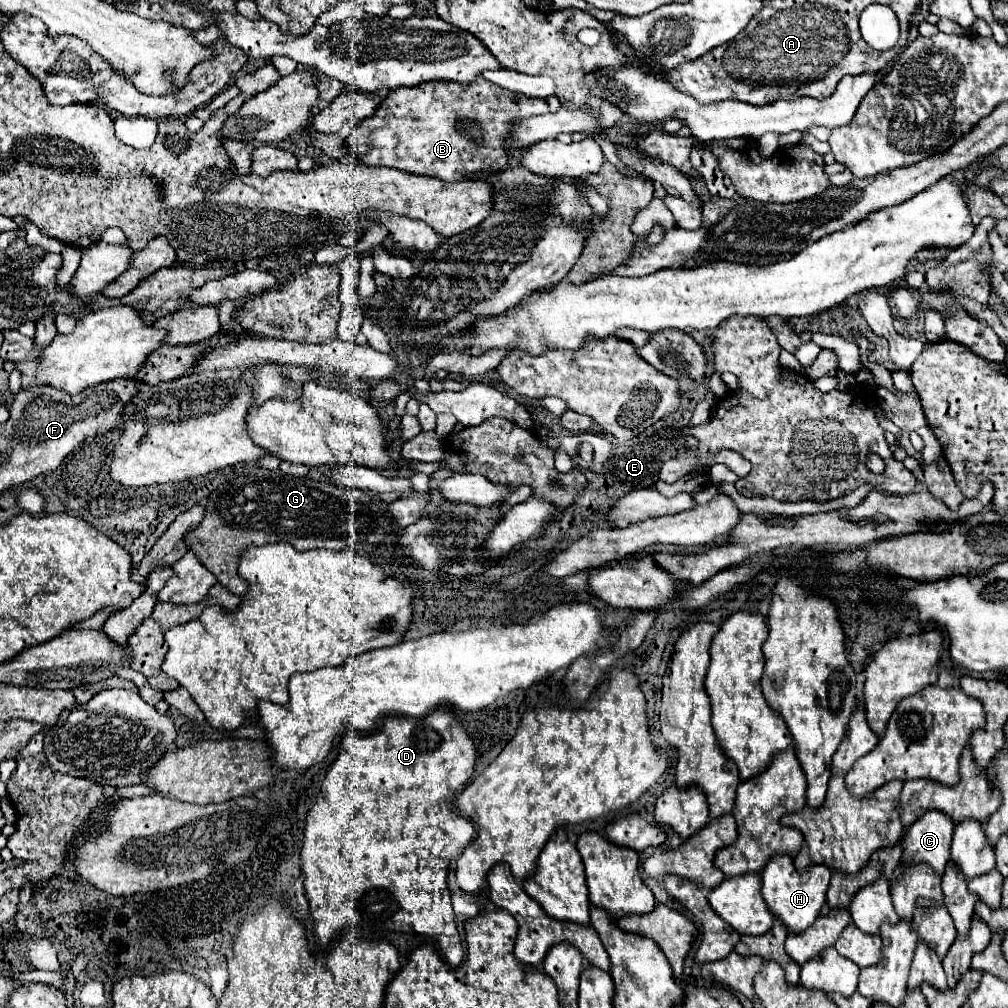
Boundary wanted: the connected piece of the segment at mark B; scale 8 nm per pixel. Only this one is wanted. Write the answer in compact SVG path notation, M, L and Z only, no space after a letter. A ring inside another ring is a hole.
M472 80L472 84L456 84L456 82L428 82L420 84L416 88L394 88L392 92L386 94L384 104L376 108L368 120L360 122L360 126L354 128L354 132L346 138L348 152L356 160L368 166L390 166L390 168L400 168L404 172L412 174L422 174L422 176L432 176L440 178L444 182L456 182L462 180L464 176L480 170L504 170L508 162L508 154L502 148L502 140L510 130L510 122L514 118L524 118L524 116L536 116L536 114L546 114L548 104L542 98L522 98L522 100L498 100L496 98L496 84L488 80ZM466 116L472 118L480 124L482 134L484 134L484 144L478 146L474 140L468 140L468 136L460 134L456 130L456 118Z

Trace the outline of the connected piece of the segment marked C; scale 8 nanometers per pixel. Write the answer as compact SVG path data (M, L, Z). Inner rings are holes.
M926 812L912 824L904 834L904 864L926 862L934 868L936 874L944 872L946 862L950 860L950 844L954 834L952 820L944 812Z

